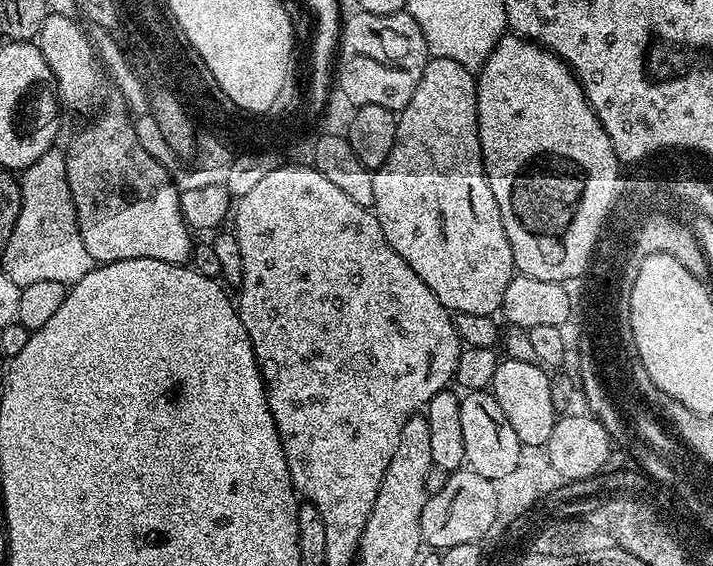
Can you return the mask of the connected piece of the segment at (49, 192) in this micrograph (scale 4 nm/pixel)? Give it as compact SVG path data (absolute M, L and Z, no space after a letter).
M59 147L49 148L38 162L19 173L20 181L20 213L18 222L14 222L14 230L10 234L10 242L6 242L6 250L2 254L2 271L10 274L14 282L26 285L30 282L62 282L71 286L79 282L94 266L90 254L86 254L86 245L82 242L80 227L76 224L76 211L70 194L70 182L66 178L66 158Z

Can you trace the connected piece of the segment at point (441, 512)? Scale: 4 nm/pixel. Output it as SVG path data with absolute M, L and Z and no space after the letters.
M470 470L451 473L444 489L429 496L426 506L422 506L421 541L432 550L483 541L492 532L494 514L497 513L496 487L493 481Z

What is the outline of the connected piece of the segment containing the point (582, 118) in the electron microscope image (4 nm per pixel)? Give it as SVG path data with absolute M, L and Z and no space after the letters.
M505 34L494 46L494 50L486 58L484 65L478 70L476 76L476 117L478 118L478 138L480 139L480 153L484 159L484 173L490 182L490 190L494 190L494 202L498 202L498 210L502 214L502 226L506 230L506 238L510 242L510 250L512 251L512 262L515 271L522 276L529 276L530 278L542 278L546 282L572 282L575 280L575 274L580 272L584 267L584 261L593 259L594 253L597 251L596 243L600 240L600 231L605 231L606 225L609 223L610 217L613 215L613 210L610 205L613 204L614 197L614 181L615 169L621 165L621 160L616 157L614 146L610 142L610 138L606 134L606 130L602 126L602 122L594 114L594 110L590 106L590 102L586 98L586 94L582 90L582 86L576 81L576 75L572 72L571 68L564 63L560 57L555 56L554 53L549 52L547 48L542 47L540 44L534 44L530 40L523 40L520 36L515 34Z

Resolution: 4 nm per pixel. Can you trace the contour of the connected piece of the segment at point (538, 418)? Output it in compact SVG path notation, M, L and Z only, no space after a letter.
M504 358L501 359L498 370L494 370L494 382L490 391L496 397L498 406L502 406L521 445L544 448L550 438L550 430L554 430L558 419L550 398L549 373L539 364Z

